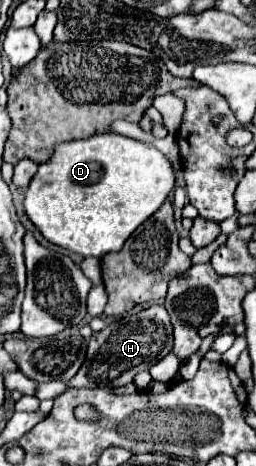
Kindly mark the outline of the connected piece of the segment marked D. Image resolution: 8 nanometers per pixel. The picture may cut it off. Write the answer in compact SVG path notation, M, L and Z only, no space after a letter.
M97 133L81 141L59 143L47 163L39 165L39 171L31 179L25 193L25 213L43 237L59 247L65 247L81 257L103 257L105 253L119 251L129 235L147 221L175 189L175 167L167 155L155 145L119 135L119 133Z

